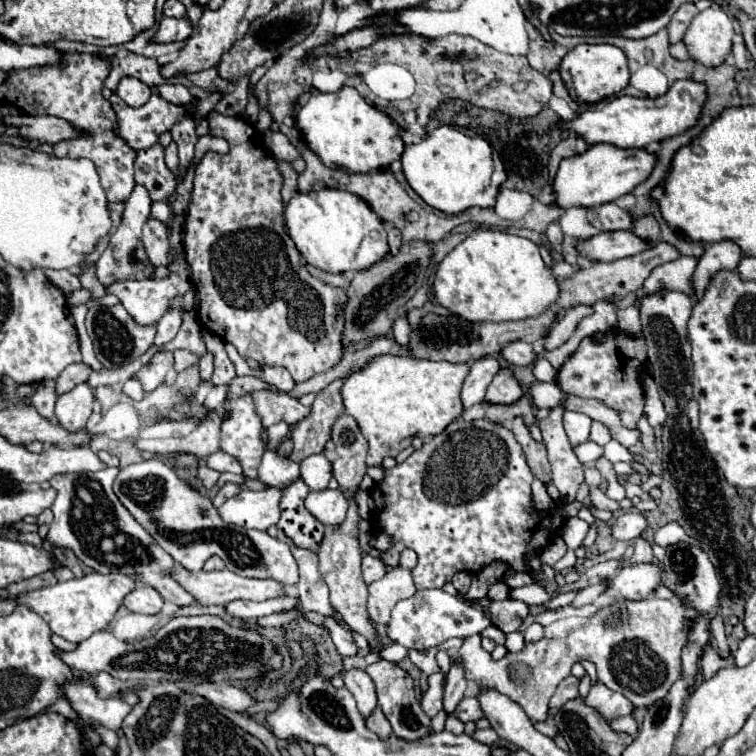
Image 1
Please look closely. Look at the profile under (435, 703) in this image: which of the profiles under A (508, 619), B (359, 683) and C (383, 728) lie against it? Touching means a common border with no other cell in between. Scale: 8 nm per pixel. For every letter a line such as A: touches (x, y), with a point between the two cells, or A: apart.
A: apart
B: apart
C: apart

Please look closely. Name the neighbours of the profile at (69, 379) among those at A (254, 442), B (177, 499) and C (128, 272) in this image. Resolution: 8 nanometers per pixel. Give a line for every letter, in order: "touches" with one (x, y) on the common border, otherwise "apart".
A: apart
B: apart
C: apart

